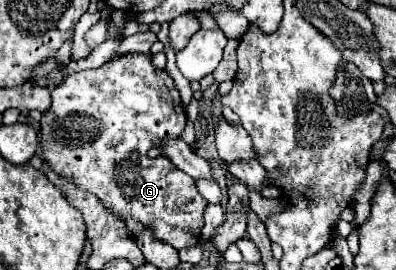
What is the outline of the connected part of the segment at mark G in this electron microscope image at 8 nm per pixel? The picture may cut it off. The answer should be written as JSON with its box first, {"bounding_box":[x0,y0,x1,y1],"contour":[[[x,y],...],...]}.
{"bounding_box":[39,52,207,250],"contour":[[[151,52],[115,56],[97,70],[69,74],[61,86],[51,90],[51,108],[43,112],[39,126],[43,160],[59,176],[67,176],[81,190],[95,194],[117,218],[139,220],[155,238],[177,250],[197,244],[207,200],[199,194],[195,180],[187,178],[181,170],[175,170],[169,158],[149,158],[147,154],[159,138],[177,138],[187,126],[187,114],[179,98],[179,90],[175,94],[173,78],[165,70],[155,68]]]}

